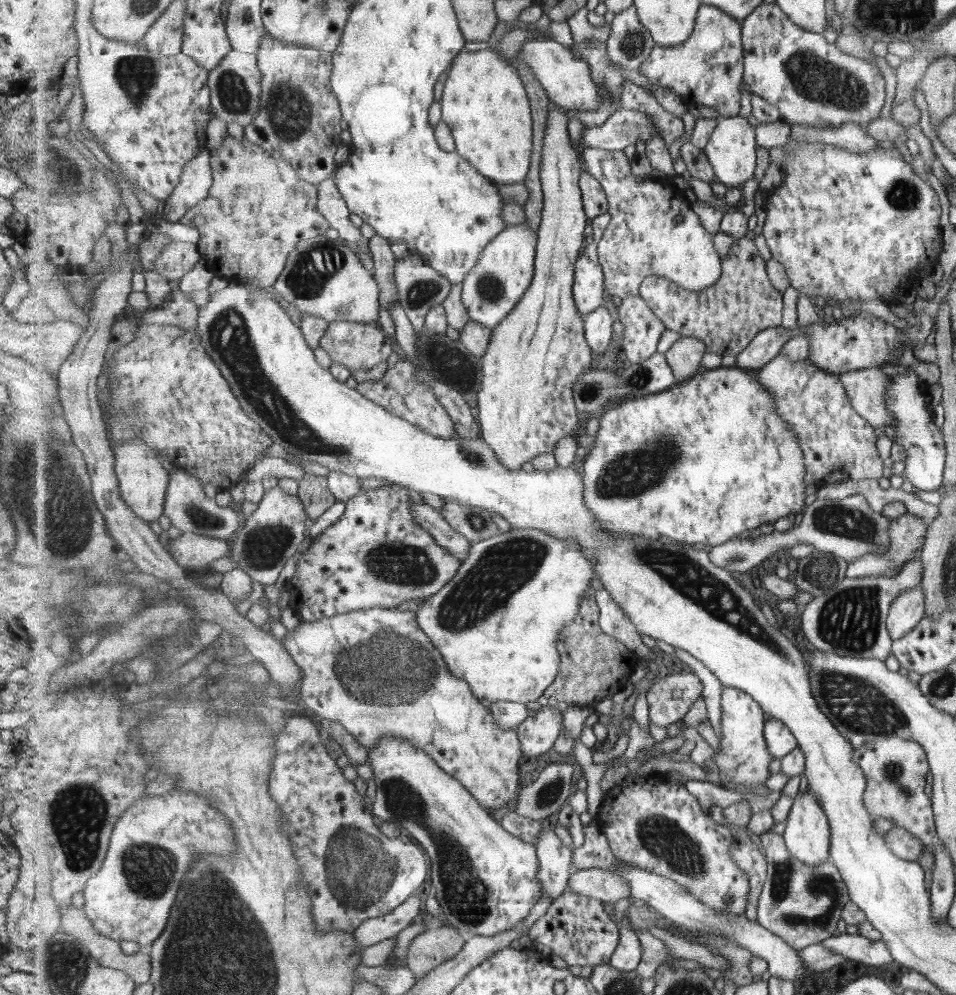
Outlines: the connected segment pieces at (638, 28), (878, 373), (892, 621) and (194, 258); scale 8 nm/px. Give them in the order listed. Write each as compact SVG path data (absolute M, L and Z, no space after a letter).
M633 5L618 12L610 25L610 37L607 40L610 57L624 68L640 72L657 42L639 18L637 7Z
M879 367L853 370L840 376L854 409L875 428L891 426L892 416L886 411L884 392L891 378Z
M921 584L905 589L895 596L885 618L886 631L891 640L905 636L917 626L924 616L924 606Z
M172 241L163 248L153 265L155 271L172 283L181 280L202 259L202 253L197 245Z

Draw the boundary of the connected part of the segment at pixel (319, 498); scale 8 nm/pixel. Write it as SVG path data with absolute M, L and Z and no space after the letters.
M313 473L303 475L297 494L302 498L311 520L321 518L338 501L328 485L327 476L314 476Z

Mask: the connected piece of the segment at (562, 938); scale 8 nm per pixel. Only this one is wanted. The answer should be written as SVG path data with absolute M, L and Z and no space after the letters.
M567 886L567 890L557 900L551 901L547 912L531 928L528 928L527 935L531 941L547 946L551 953L559 956L568 966L590 966L595 968L610 962L614 952L618 950L621 930L614 918L607 914L600 898L596 899L577 894Z

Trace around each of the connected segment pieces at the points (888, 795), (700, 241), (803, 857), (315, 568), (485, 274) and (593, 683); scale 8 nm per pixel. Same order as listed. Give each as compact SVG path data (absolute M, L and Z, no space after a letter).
M899 737L866 742L854 752L854 759L863 767L868 780L864 799L870 813L876 818L888 818L895 827L906 828L923 846L931 844L936 829L934 814L931 814L932 804L923 792L928 763L925 755L924 748L917 741Z
M602 148L581 150L585 172L593 175L603 185L611 216L608 227L598 243L598 257L605 272L605 294L610 292L620 298L619 315L625 324L622 351L631 364L649 360L657 353L657 344L665 332L666 324L655 314L641 294L642 284L648 276L667 277L671 283L681 285L691 292L701 292L713 286L722 275L722 259L714 246L714 235L701 224L697 212L693 212L691 201L685 197L685 190L665 179L642 179L631 170L631 160L622 150L607 151Z
M807 787L805 793L797 793L783 834L789 853L805 865L821 865L830 860L831 835L827 813L821 801L810 791L810 787Z
M397 484L361 490L358 495L346 501L342 516L312 540L312 544L301 556L295 574L285 584L284 589L292 595L290 607L301 614L305 622L319 621L354 611L395 609L407 600L428 599L447 587L459 573L463 562L443 548L415 520L411 502L407 489Z
M526 222L508 226L507 230L485 247L477 266L463 282L463 302L470 318L494 330L507 315L518 306L534 282L536 255L538 254L538 232L531 230Z
M593 593L587 594L581 602L577 618L561 631L558 642L562 658L561 671L555 682L544 692L545 697L566 704L591 704L603 700L605 696L617 694L621 686L629 681L640 660L623 642L606 634L599 624L600 615L595 596Z

